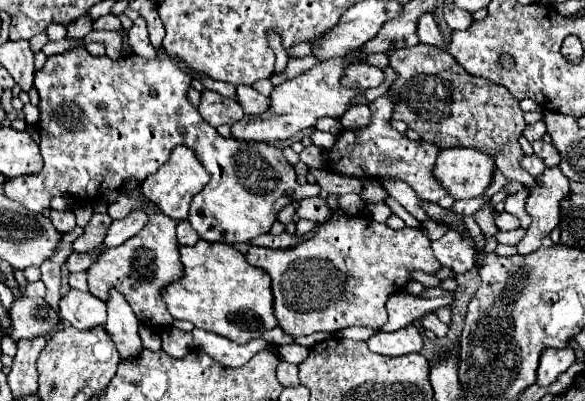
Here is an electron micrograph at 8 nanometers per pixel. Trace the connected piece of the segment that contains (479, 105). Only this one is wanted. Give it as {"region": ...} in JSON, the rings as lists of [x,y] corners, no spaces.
{"region":[[[421,42],[411,48],[391,50],[387,56],[389,66],[397,72],[397,78],[389,88],[393,96],[393,120],[405,122],[421,140],[431,142],[437,148],[465,146],[479,150],[495,160],[495,166],[505,178],[519,180],[525,188],[531,188],[533,176],[519,168],[523,150],[517,140],[525,128],[523,110],[505,88],[467,74],[455,64],[455,58],[449,52]]]}

